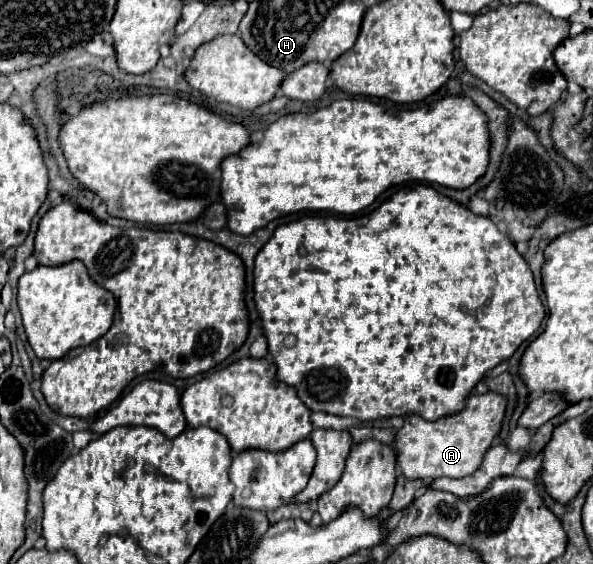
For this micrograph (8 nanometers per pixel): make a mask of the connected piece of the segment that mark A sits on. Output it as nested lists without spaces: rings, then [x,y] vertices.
[[[486,392],[480,396],[470,396],[464,408],[456,414],[442,416],[438,422],[428,422],[418,414],[404,416],[402,428],[394,436],[396,464],[400,472],[410,480],[426,478],[464,478],[470,476],[482,462],[482,456],[490,448],[490,442],[500,430],[502,416],[506,410],[506,400],[500,394]]]

